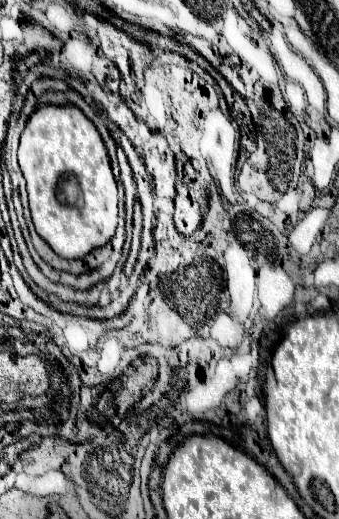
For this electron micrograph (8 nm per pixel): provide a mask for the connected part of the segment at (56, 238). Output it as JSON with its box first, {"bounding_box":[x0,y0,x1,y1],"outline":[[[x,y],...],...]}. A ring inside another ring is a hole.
{"bounding_box":[19,105,117,257],"outline":[[[43,105],[33,111],[21,133],[19,167],[27,181],[29,209],[37,233],[49,247],[65,257],[85,257],[113,239],[117,227],[117,185],[103,139],[95,125],[73,105]],[[71,175],[83,191],[83,207],[67,207],[57,199],[59,179]]]}

